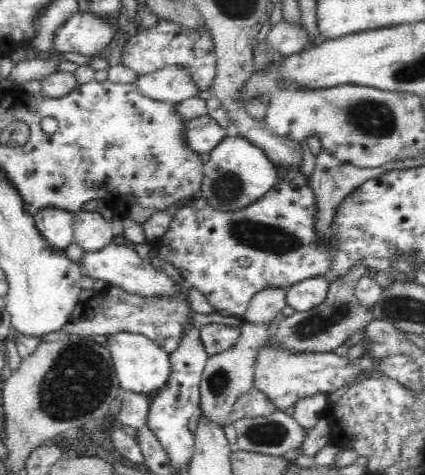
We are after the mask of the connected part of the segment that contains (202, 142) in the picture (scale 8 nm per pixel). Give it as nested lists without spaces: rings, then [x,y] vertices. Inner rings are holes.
[[[206,115],[186,121],[182,138],[184,138],[184,144],[188,146],[188,149],[201,155],[209,153],[230,131],[222,128],[216,120]]]

